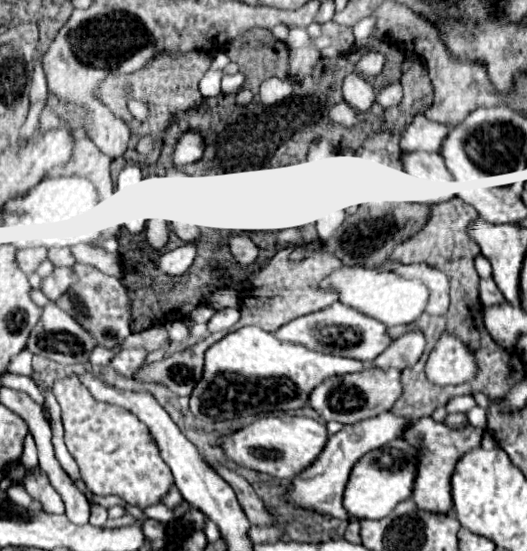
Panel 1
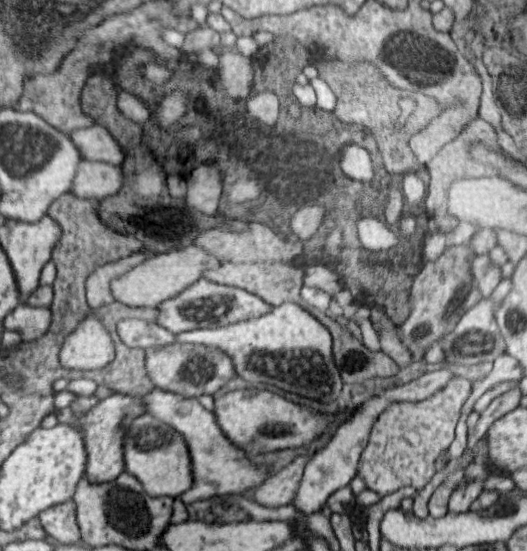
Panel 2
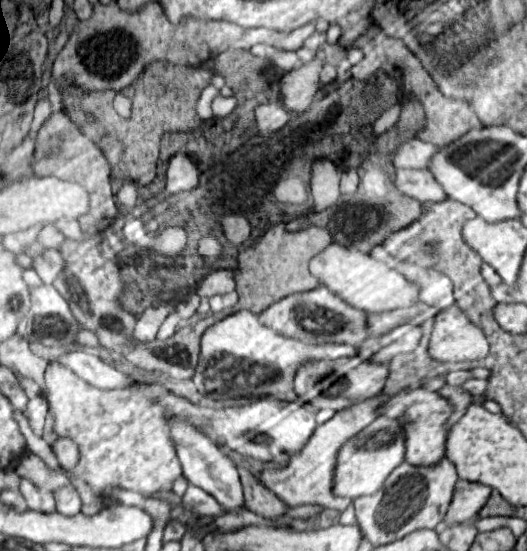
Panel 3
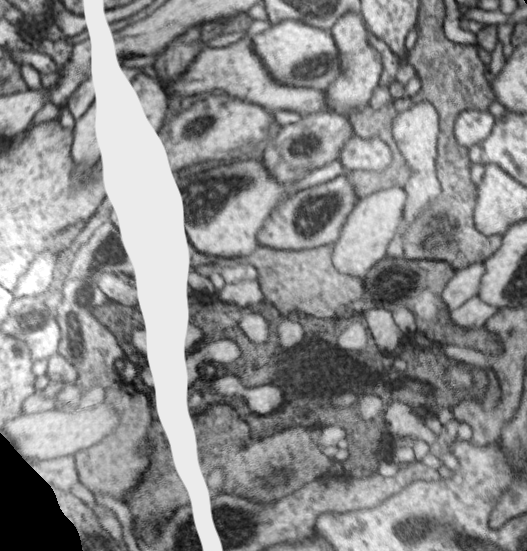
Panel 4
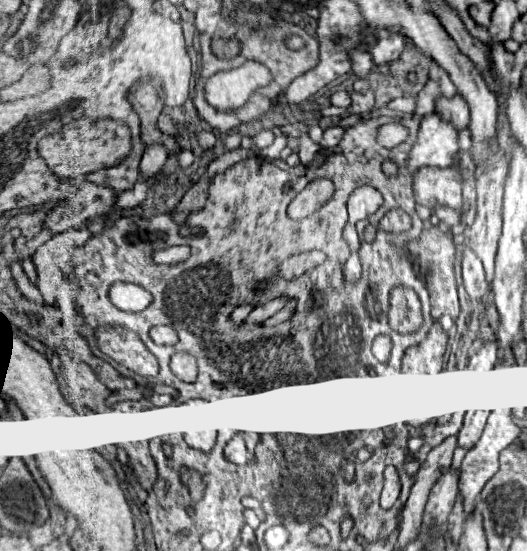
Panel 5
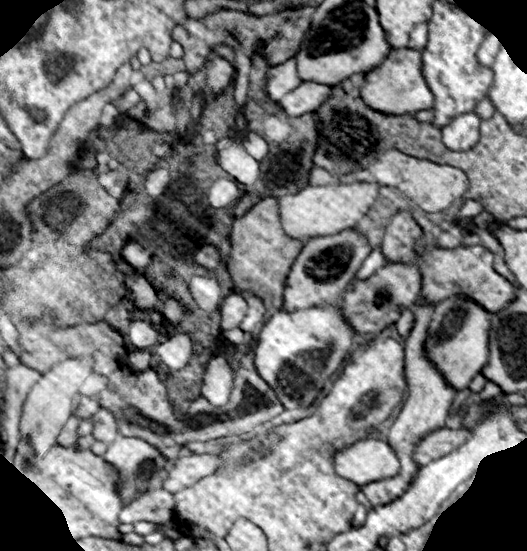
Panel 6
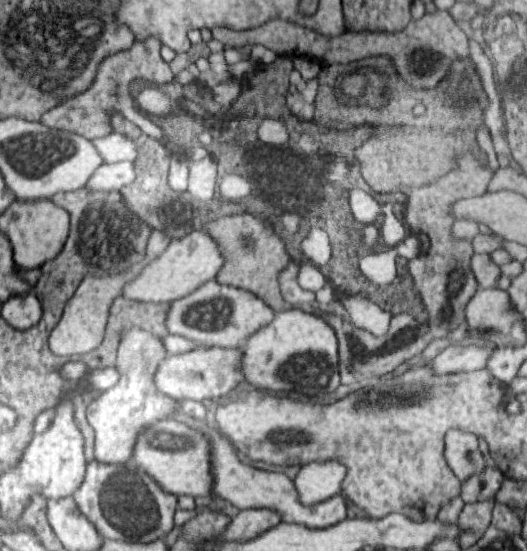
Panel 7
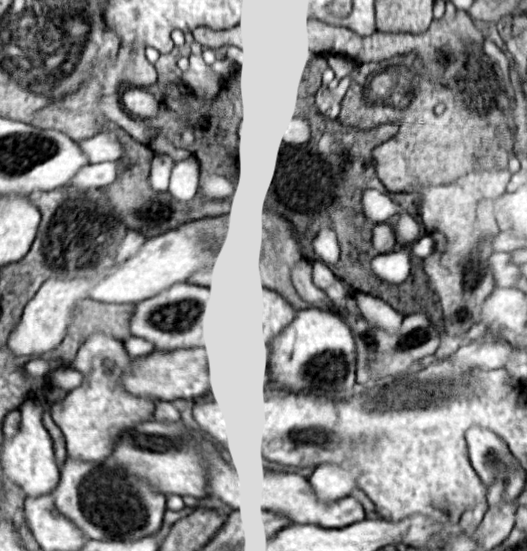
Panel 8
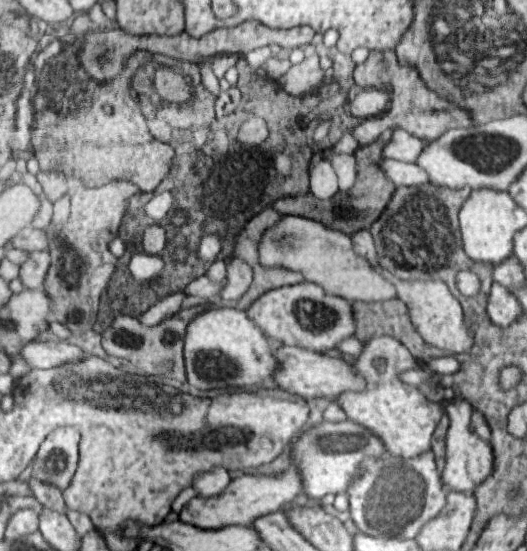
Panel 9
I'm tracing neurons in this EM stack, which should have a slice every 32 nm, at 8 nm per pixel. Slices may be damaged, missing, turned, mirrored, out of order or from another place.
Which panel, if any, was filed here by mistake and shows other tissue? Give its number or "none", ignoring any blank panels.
5

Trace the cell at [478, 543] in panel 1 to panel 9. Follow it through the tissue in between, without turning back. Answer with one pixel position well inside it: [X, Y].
[445, 532]

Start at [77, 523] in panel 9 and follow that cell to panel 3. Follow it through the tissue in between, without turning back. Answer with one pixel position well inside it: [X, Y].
[68, 502]

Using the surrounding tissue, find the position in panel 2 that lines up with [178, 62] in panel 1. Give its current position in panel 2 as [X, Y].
[353, 77]

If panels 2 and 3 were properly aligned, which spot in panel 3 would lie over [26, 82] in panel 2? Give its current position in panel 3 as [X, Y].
[473, 103]

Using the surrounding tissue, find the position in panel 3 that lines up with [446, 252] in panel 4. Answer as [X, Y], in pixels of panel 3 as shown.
[419, 223]

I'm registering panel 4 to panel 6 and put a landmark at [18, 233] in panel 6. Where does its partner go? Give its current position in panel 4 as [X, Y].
[230, 513]

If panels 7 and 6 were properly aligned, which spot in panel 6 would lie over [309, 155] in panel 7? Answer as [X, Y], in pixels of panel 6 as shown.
[146, 222]

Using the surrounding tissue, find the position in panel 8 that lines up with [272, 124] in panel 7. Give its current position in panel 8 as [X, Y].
[296, 123]

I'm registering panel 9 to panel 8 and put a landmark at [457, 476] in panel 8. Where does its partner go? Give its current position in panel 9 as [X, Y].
[92, 477]

